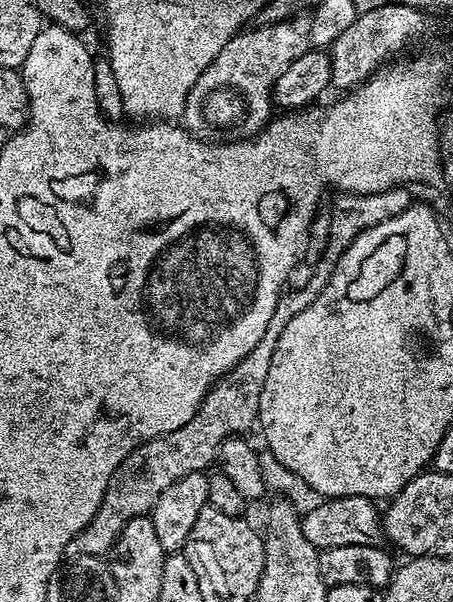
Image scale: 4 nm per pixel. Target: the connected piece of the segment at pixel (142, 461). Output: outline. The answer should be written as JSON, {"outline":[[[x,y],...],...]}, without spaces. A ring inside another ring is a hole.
{"outline":[[[403,186],[372,194],[359,196],[338,194],[333,197],[335,199],[334,217],[330,220],[330,232],[326,232],[324,236],[324,239],[330,243],[330,248],[327,249],[326,256],[323,256],[311,285],[307,285],[303,292],[297,295],[291,294],[288,290],[283,291],[281,298],[278,299],[276,310],[268,322],[268,330],[264,338],[260,338],[260,342],[256,342],[253,350],[210,389],[210,393],[202,399],[202,404],[198,407],[198,412],[192,418],[192,422],[186,422],[184,426],[180,426],[180,430],[172,430],[172,434],[164,434],[146,444],[140,444],[136,451],[128,454],[128,458],[124,458],[124,462],[114,471],[114,477],[110,479],[100,510],[96,512],[90,525],[76,538],[72,538],[72,542],[68,542],[67,557],[105,557],[113,549],[119,534],[128,526],[128,522],[132,522],[137,516],[150,513],[154,508],[156,498],[160,498],[160,494],[168,490],[172,482],[193,472],[206,472],[211,467],[209,464],[218,460],[218,448],[229,436],[242,436],[250,427],[258,424],[260,394],[264,390],[264,378],[268,378],[268,366],[272,362],[276,342],[280,334],[284,334],[284,326],[292,322],[292,318],[301,308],[306,308],[318,297],[320,289],[317,284],[322,284],[324,279],[330,277],[335,262],[341,258],[347,246],[361,232],[380,222],[396,218],[396,214],[410,207],[412,203],[410,192],[409,187]]]}

